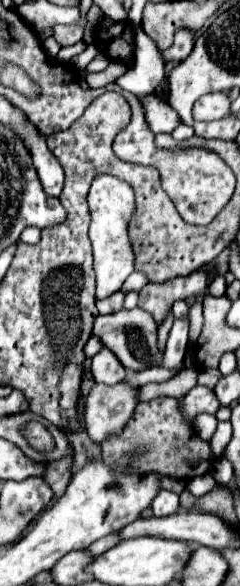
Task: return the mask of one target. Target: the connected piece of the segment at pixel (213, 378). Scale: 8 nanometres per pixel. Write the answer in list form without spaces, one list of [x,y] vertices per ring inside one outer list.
[[[199,370],[199,376],[197,376],[197,384],[201,386],[207,386],[207,388],[213,388],[217,384],[217,380],[221,378],[219,370]]]

